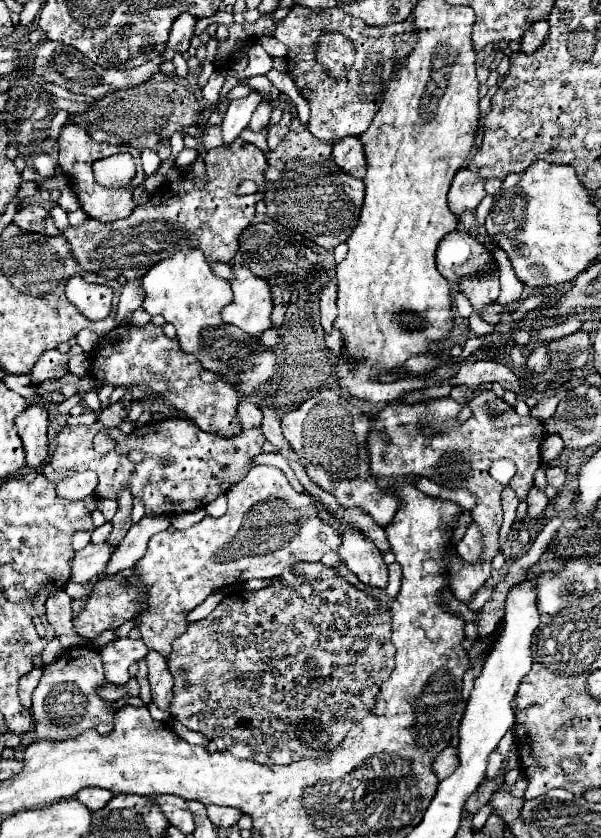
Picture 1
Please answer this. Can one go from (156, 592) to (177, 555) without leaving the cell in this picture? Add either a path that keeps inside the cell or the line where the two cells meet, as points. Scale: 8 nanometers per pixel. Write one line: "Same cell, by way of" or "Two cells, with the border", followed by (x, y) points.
Same cell, by way of (160, 576)

